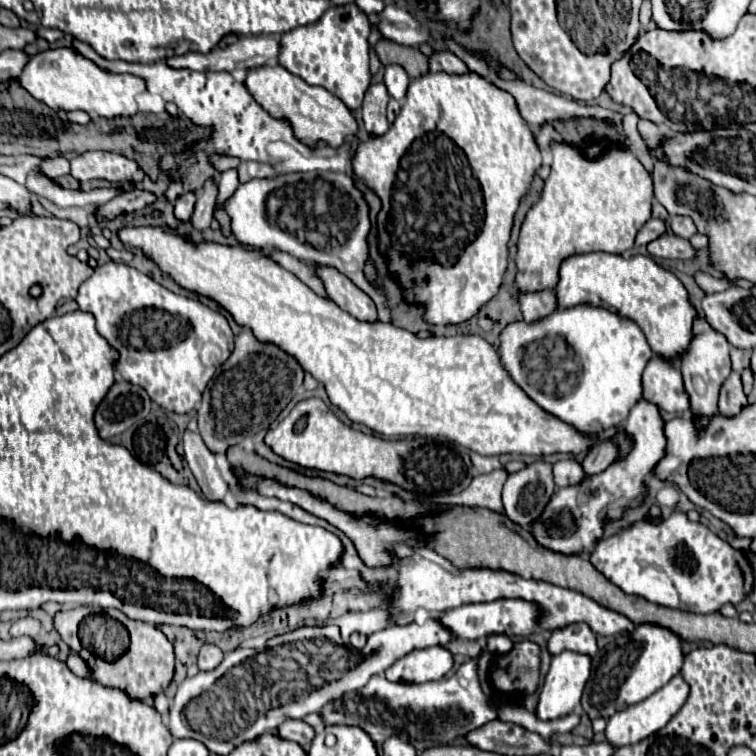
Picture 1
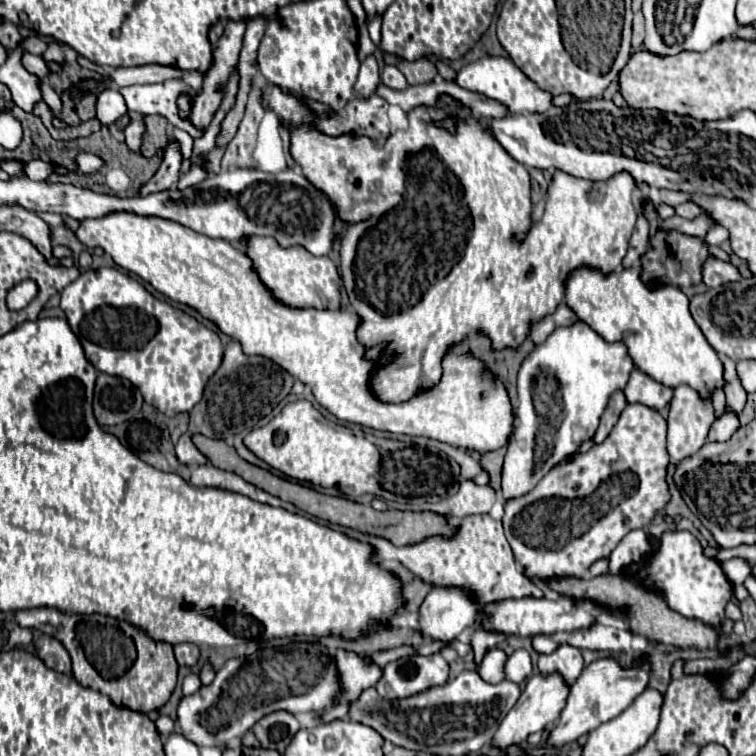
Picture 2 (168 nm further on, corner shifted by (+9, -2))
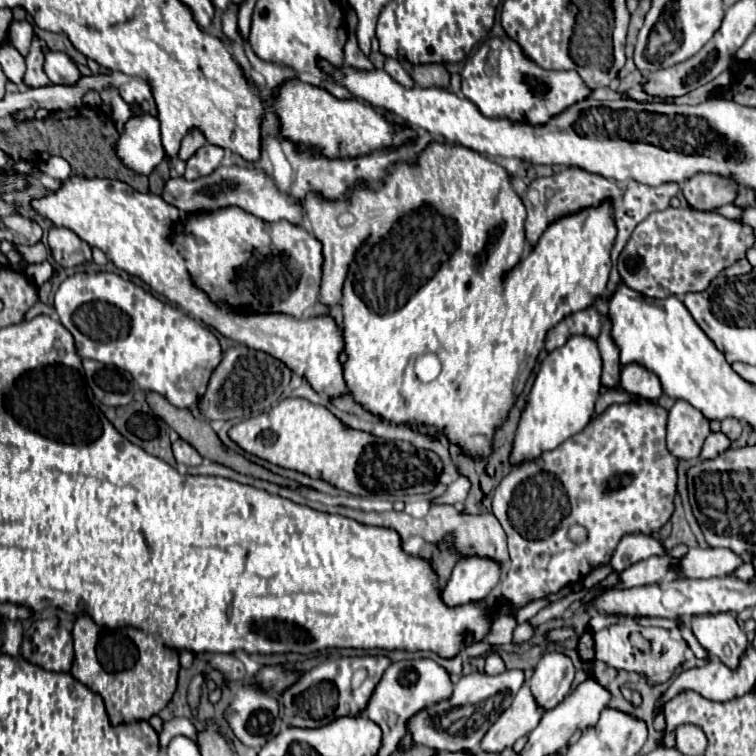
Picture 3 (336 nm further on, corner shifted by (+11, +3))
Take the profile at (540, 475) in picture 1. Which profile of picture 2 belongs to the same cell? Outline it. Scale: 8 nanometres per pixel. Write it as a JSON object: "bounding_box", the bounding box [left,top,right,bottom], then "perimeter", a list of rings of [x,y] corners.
{"bounding_box":[502,320,634,500],"perimeter":[[[578,320],[572,326],[558,326],[542,344],[522,360],[518,368],[518,410],[516,430],[508,444],[508,452],[502,468],[502,496],[514,500],[528,494],[556,464],[566,460],[578,446],[594,436],[600,424],[600,416],[606,410],[614,392],[624,390],[634,362],[622,342],[606,342],[586,322]]]}

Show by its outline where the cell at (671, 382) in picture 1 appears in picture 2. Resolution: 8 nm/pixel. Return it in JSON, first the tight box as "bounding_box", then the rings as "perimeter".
{"bounding_box":[624,368,672,410],"perimeter":[[[634,368],[632,374],[630,374],[630,380],[624,388],[624,396],[626,396],[628,404],[640,402],[648,408],[660,410],[672,400],[672,388],[656,382],[654,378],[644,374],[642,370]]]}

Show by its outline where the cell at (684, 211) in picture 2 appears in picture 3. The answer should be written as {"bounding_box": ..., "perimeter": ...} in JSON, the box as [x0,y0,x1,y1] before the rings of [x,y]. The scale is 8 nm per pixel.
{"bounding_box":[680,173,740,211],"perimeter":[[[696,173],[680,187],[690,207],[702,211],[714,211],[726,203],[732,203],[740,191],[740,185],[734,179],[712,173]]]}

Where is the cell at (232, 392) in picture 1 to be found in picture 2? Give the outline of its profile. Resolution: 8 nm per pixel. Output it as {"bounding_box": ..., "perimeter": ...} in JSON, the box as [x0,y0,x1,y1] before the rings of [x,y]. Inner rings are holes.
{"bounding_box":[176,340,294,466],"perimeter":[[[230,340],[224,348],[224,358],[222,358],[220,368],[214,372],[214,376],[208,380],[204,388],[202,400],[190,410],[188,430],[180,436],[176,444],[178,460],[188,466],[206,464],[208,458],[192,442],[194,434],[204,434],[208,438],[226,440],[238,432],[254,430],[290,394],[292,382],[294,378],[286,370],[276,366],[272,360],[264,356],[248,356],[242,352],[240,342]],[[276,380],[278,384],[274,384]]]}

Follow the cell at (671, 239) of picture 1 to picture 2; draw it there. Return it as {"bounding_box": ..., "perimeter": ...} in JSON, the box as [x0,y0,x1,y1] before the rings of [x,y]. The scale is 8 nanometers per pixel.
{"bounding_box":[702,256,738,286],"perimeter":[[[708,256],[704,262],[702,262],[702,282],[706,286],[722,286],[726,282],[732,282],[732,280],[738,280],[738,270],[728,264],[728,262],[722,262],[718,258],[712,258]]]}

